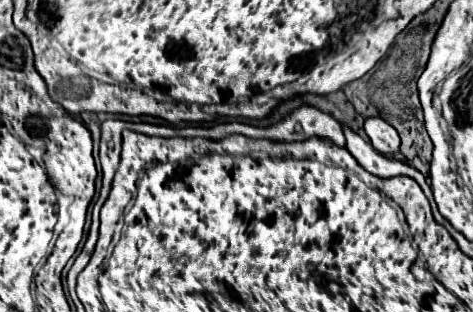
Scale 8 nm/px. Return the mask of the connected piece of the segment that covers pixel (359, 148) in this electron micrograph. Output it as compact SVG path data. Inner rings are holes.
M344 126L344 134L346 134L346 140L348 140L348 142L346 142L346 150L356 158L356 162L358 162L364 170L368 170L370 174L374 174L374 176L378 176L378 178L386 178L386 176L408 176L408 178L416 180L416 182L420 184L422 192L426 194L428 202L432 204L432 216L434 216L434 220L438 222L438 220L442 218L442 214L438 212L438 208L436 208L436 204L434 204L430 184L424 180L424 176L422 176L416 168L412 168L412 166L408 166L408 164L402 164L402 162L398 162L398 160L392 160L392 158L388 158L388 156L382 156L380 152L376 152L376 150L372 148L372 144L364 142L356 132L352 132L352 130L346 128L346 126Z

